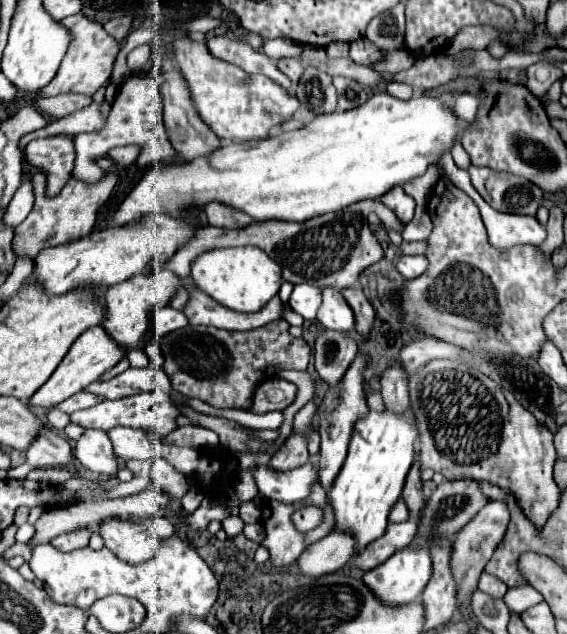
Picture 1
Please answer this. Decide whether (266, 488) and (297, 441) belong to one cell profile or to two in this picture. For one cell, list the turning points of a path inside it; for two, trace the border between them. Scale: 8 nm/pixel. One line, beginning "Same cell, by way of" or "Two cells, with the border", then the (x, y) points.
Two cells, with the border (266, 466), (269, 470), (274, 470), (276, 473), (285, 473), (289, 470), (294, 470), (295, 468), (298, 468), (299, 466), (306, 464), (309, 460)

